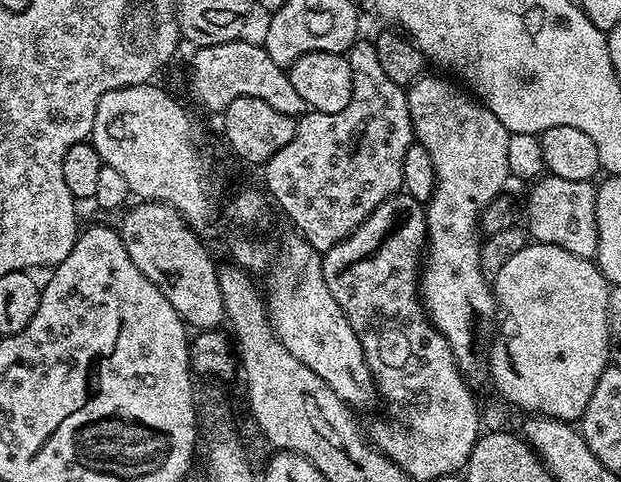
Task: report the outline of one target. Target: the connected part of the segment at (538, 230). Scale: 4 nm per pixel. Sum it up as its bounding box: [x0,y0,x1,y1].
[525,176,598,259]

